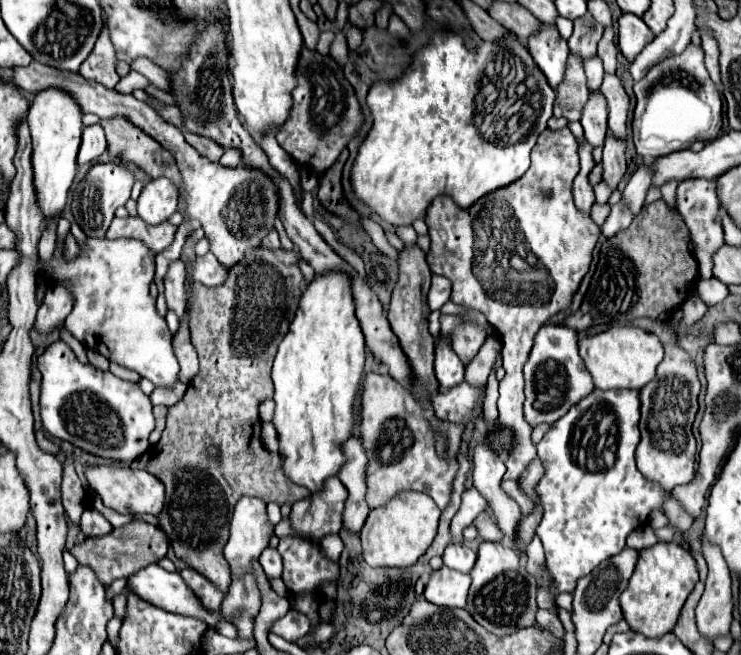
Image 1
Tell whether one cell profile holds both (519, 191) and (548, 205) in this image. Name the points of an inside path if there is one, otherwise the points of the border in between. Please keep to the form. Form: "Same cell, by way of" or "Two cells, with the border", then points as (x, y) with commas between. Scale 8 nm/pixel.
Same cell, by way of (531, 204)

